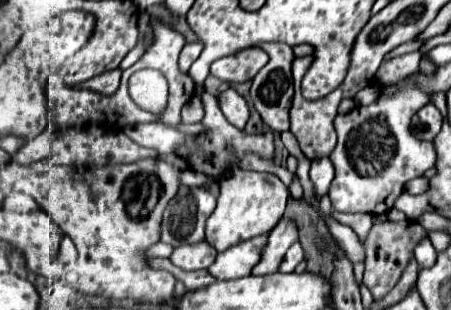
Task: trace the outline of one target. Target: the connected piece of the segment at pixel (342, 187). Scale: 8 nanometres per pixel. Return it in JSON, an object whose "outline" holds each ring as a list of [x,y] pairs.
{"outline":[[[407,80],[399,92],[383,94],[373,104],[357,106],[349,114],[339,114],[335,118],[337,146],[329,156],[335,166],[335,178],[329,188],[335,210],[369,214],[389,212],[403,192],[405,182],[423,176],[425,170],[435,166],[433,141],[421,141],[410,130],[411,116],[425,104],[427,92],[413,84],[413,80]]]}

